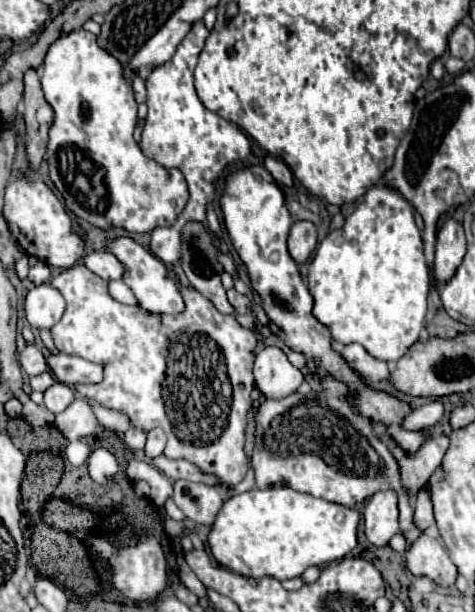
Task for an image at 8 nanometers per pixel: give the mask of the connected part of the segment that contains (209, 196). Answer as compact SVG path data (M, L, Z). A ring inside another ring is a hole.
M195 21L191 33L187 33L187 37L179 43L173 59L157 67L145 81L149 115L141 133L141 151L165 169L179 169L189 185L189 201L175 219L175 225L151 231L151 251L167 265L177 263L181 257L183 225L187 221L199 221L207 227L207 205L215 199L215 181L221 177L225 167L235 161L245 161L251 155L247 135L235 123L205 109L195 93L193 69L207 37L209 29L205 23Z

